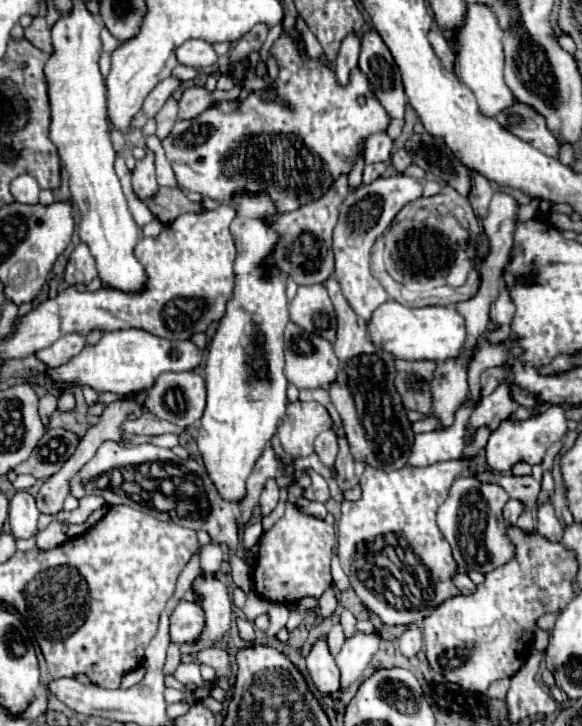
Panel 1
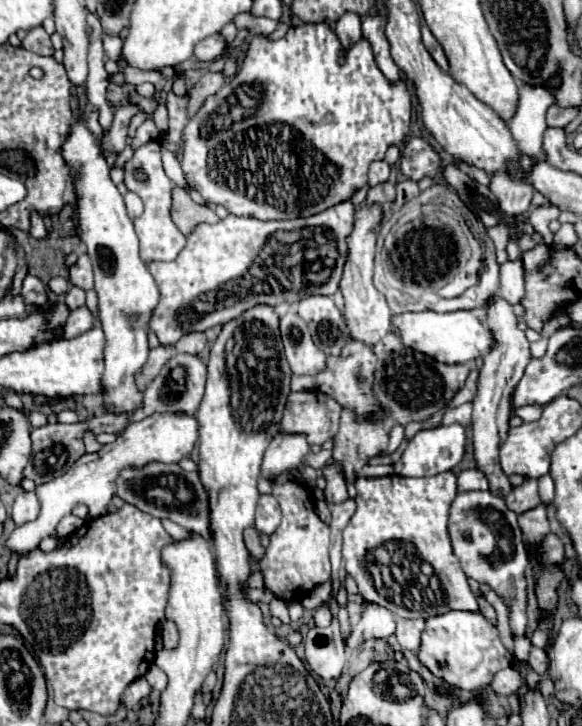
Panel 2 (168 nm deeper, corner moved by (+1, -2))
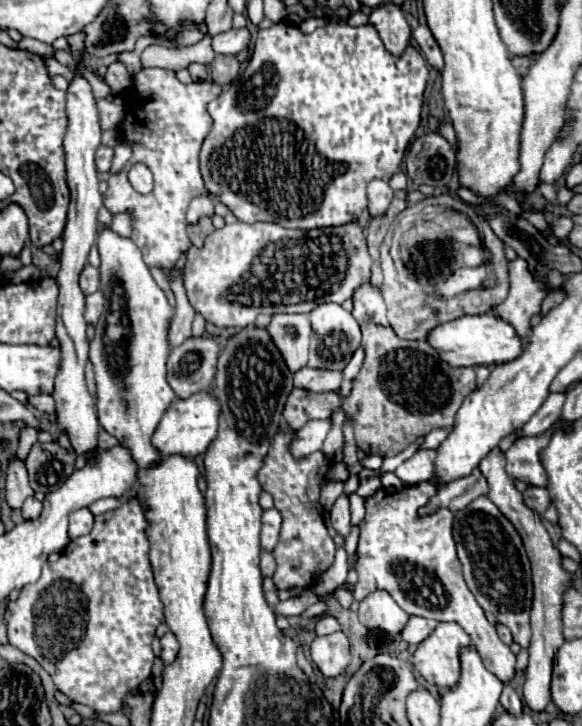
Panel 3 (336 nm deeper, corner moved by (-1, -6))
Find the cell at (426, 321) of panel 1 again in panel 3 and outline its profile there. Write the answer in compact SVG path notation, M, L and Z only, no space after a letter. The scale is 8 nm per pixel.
M466 315L432 329L432 333L428 335L428 343L452 367L476 367L476 365L490 367L520 357L526 341L516 333L516 329L508 321L496 315Z

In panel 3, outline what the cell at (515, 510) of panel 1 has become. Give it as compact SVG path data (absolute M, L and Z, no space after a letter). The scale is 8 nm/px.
M528 487L524 491L524 503L538 515L544 515L550 505L550 493L546 487Z

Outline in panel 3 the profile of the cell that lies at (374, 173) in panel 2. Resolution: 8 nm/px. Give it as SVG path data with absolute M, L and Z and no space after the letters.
M374 179L368 183L368 211L372 217L380 217L386 213L392 197L394 197L394 191L390 189L390 185L386 181L380 181L380 179Z

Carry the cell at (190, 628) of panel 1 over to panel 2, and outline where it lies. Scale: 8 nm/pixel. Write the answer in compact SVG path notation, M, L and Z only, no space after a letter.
M166 619L164 629L162 629L162 639L164 639L166 649L174 649L178 645L178 627L174 625L174 621Z

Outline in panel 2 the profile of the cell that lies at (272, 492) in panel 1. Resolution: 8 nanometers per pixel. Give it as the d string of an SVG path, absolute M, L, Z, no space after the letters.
M260 495L258 507L256 507L254 527L260 533L272 535L278 525L280 525L280 505L278 505L278 501L272 495Z

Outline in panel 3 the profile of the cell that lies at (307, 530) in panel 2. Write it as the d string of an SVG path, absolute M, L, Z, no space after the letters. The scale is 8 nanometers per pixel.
M278 429L276 437L272 437L272 445L258 473L262 489L274 497L274 507L282 515L280 541L272 551L278 565L272 579L278 589L290 589L296 585L314 585L320 579L320 575L332 565L336 553L336 545L330 539L322 519L322 507L318 505L318 493L322 485L328 481L326 473L330 469L330 461L322 451L294 459L290 453L294 435L296 435L294 429L286 431Z

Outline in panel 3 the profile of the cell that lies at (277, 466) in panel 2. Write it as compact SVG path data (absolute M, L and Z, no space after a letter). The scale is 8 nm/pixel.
M320 419L308 421L302 429L296 431L296 439L290 447L292 455L294 457L306 457L306 455L322 449L322 443L324 443L330 427L332 427L330 419L328 421L320 421Z

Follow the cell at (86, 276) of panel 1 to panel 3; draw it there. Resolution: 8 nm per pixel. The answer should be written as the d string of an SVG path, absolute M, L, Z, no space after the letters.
M86 265L82 275L80 275L80 287L82 287L82 291L86 295L94 293L100 287L100 271L96 267L92 267L92 265Z

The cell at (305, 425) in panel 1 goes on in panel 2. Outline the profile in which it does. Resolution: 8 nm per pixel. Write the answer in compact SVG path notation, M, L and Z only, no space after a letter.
M318 389L290 393L280 427L284 433L306 433L310 445L322 445L336 435L340 413L342 407Z

